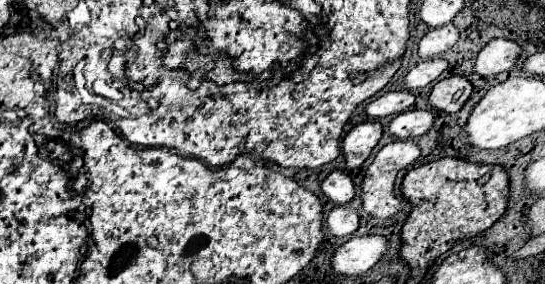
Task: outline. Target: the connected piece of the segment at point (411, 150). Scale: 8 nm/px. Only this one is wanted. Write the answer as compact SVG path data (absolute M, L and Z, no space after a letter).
M392 141L378 151L374 163L366 169L366 175L362 181L362 209L368 215L388 219L396 215L398 211L402 211L402 201L394 193L394 181L396 181L398 171L412 165L418 157L420 157L420 147L412 141Z

